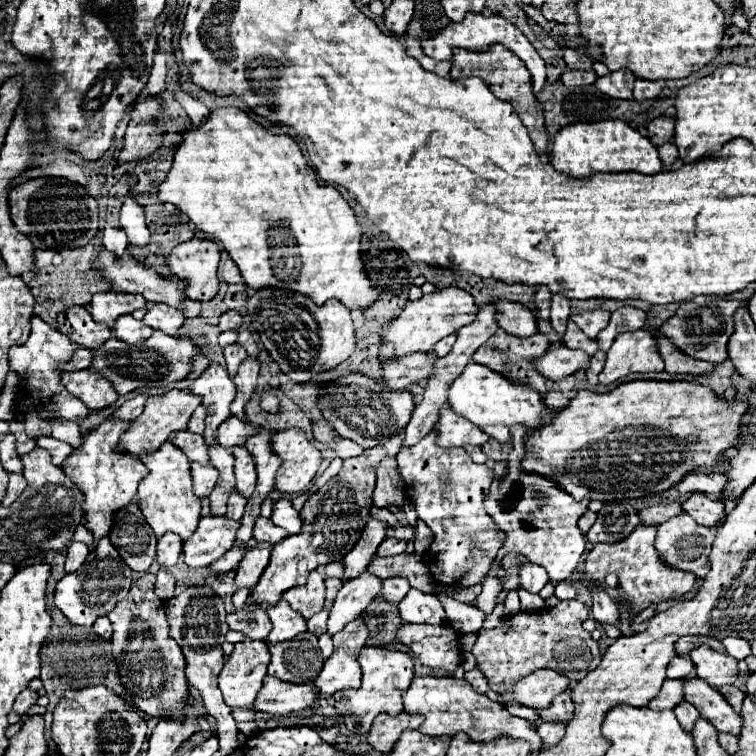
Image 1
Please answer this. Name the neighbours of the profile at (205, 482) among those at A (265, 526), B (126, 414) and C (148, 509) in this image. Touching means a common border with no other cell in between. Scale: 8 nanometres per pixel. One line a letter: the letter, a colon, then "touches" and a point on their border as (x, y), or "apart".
A: apart
B: apart
C: touches (192, 482)

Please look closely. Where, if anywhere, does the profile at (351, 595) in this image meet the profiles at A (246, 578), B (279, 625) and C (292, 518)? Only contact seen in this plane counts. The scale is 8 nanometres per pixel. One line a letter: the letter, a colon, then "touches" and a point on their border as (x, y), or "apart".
A: apart
B: apart
C: apart

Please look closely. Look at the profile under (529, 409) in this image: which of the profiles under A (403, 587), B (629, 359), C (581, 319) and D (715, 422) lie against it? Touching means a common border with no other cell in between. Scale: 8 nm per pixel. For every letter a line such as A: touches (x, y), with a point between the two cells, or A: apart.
A: apart
B: apart
C: apart
D: touches (544, 424)

